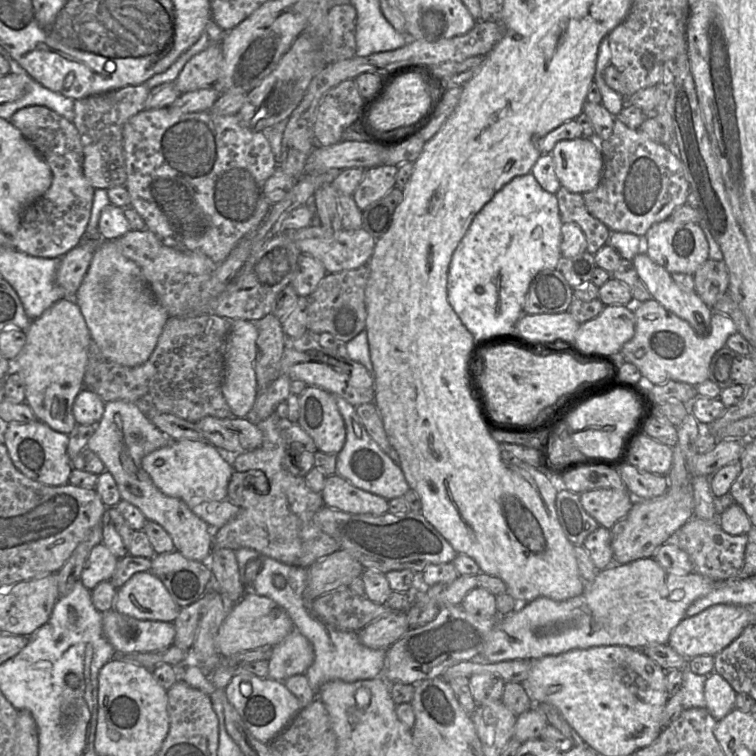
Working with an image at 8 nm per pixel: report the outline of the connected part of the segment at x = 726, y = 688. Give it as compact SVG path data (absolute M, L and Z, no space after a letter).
M712 672L707 675L704 683L705 708L720 720L735 708L736 692L719 674Z

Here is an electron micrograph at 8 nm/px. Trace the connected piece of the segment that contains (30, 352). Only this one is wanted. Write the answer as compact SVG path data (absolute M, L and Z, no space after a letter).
M73 297L57 301L39 318L31 321L26 330L26 344L23 351L13 362L25 384L25 402L30 406L37 420L53 430L69 435L77 423L72 407L76 396L84 388L84 375L89 362L91 339L89 330L80 308Z

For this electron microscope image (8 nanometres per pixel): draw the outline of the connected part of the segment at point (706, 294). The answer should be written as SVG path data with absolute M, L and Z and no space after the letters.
M708 259L693 275L695 292L712 307L728 292L729 274L725 263Z

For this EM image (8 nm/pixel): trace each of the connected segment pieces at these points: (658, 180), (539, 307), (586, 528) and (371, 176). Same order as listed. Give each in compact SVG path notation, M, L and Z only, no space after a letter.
M615 118L609 139L598 142L603 172L599 185L582 194L587 210L612 232L646 235L655 223L668 219L673 210L686 203L690 191L683 164L663 144L650 140Z
M543 269L532 279L524 301L526 314L556 314L568 311L573 289L558 269Z
M559 488L555 508L566 538L575 546L582 546L585 538L599 524L583 508L578 494Z
M381 164L365 169L363 178L352 198L361 211L383 198L395 187L396 165Z

